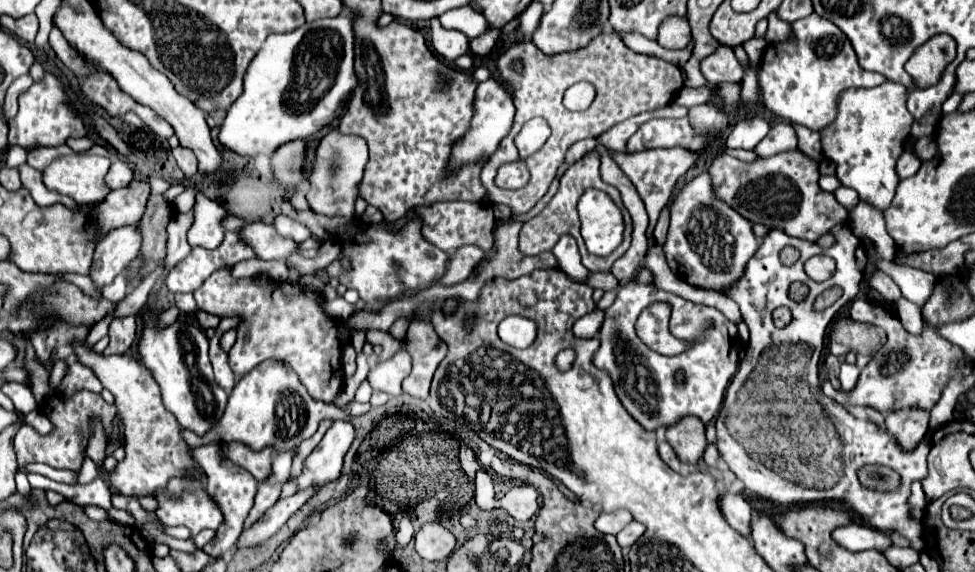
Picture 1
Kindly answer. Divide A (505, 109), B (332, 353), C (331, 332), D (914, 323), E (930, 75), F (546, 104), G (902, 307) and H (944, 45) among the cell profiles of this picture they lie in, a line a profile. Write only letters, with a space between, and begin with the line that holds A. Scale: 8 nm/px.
A
B C
D G
E H
F

